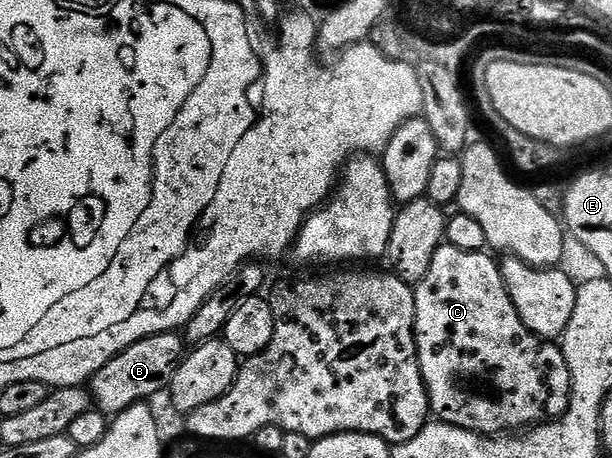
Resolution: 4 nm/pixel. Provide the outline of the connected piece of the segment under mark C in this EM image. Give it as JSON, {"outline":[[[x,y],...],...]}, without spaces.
{"outline":[[[443,242],[432,256],[432,265],[428,265],[428,273],[414,287],[416,301],[416,317],[414,318],[414,345],[418,356],[418,364],[422,370],[422,380],[430,398],[430,409],[433,418],[440,423],[456,425],[460,429],[475,431],[478,435],[502,437],[507,433],[518,433],[540,423],[549,423],[558,419],[568,409],[570,404],[570,374],[568,365],[564,361],[564,353],[557,342],[541,339],[532,334],[520,321],[520,313],[516,313],[516,305],[512,305],[512,297],[508,297],[508,289],[504,285],[504,277],[499,260],[486,251],[465,251],[456,249],[450,243]]]}

